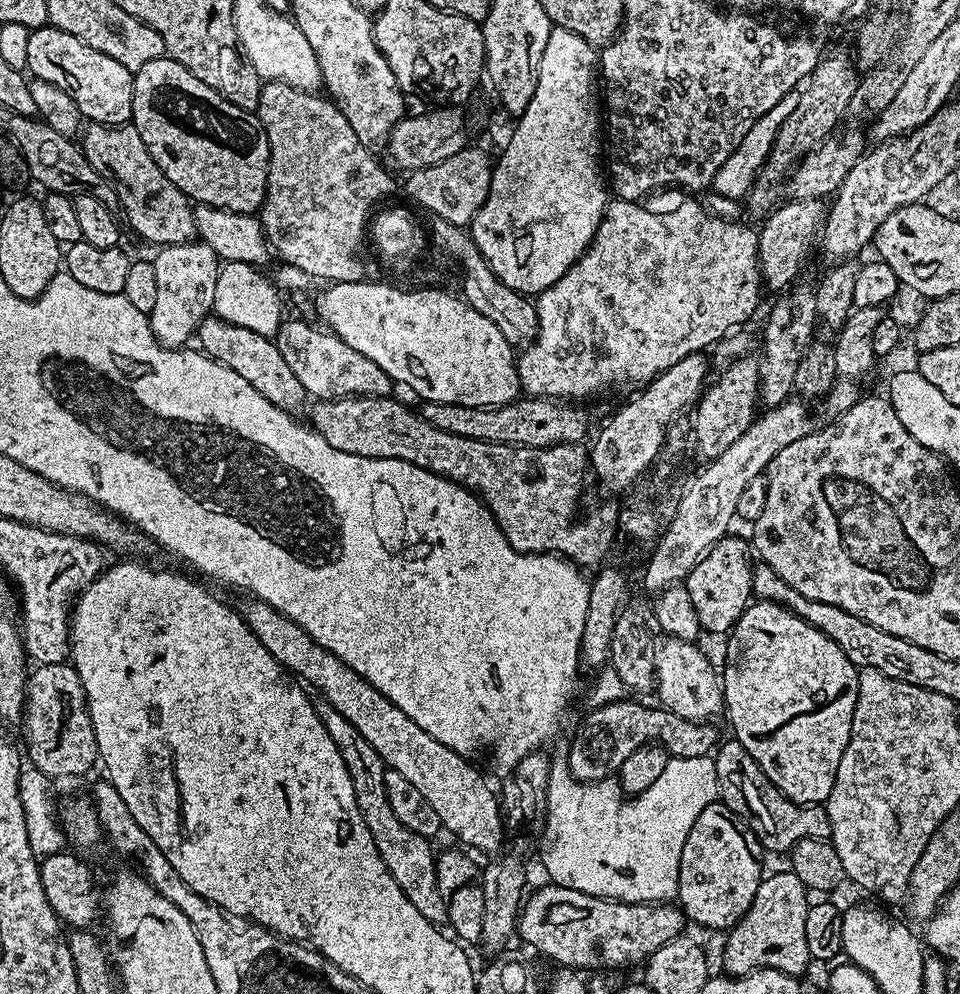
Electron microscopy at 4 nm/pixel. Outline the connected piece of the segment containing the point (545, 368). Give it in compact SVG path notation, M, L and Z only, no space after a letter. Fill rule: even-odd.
M684 194L681 197L681 200L674 201L669 208L647 208L647 203L644 202L609 199L604 217L600 219L600 225L588 249L577 258L576 264L554 286L550 286L535 297L537 336L519 353L516 361L520 387L529 397L551 398L559 402L586 402L584 400L606 391L607 388L624 388L627 384L647 386L682 358L695 352L703 353L720 343L733 330L739 329L741 327L739 324L746 323L755 314L756 307L760 304L760 288L762 292L762 277L758 267L760 238L757 229L747 228L744 224L735 224L732 220L723 220L720 216L711 216L696 201L699 199L695 195Z

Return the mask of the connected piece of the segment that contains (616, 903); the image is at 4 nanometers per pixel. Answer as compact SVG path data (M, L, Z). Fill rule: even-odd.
M548 882L545 885L523 901L518 936L542 955L557 960L557 965L573 970L639 965L647 961L654 950L677 939L686 925L684 909L672 902L627 904L621 900L582 894L561 884Z

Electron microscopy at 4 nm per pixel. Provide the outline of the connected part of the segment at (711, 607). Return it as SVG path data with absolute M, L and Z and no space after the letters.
M735 534L724 536L701 558L698 566L690 570L686 587L690 602L694 602L694 614L698 614L701 629L707 632L731 633L732 627L744 613L752 596L753 561L748 561L750 544L747 539L739 540Z

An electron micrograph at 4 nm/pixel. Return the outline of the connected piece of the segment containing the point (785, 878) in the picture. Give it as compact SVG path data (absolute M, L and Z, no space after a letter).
M790 870L776 872L773 876L765 875L758 886L758 894L754 894L754 902L750 910L727 933L728 941L724 944L724 968L727 975L735 978L755 972L757 968L776 968L791 976L803 977L810 965L810 957L806 950L806 914L810 903L810 893L803 882Z

